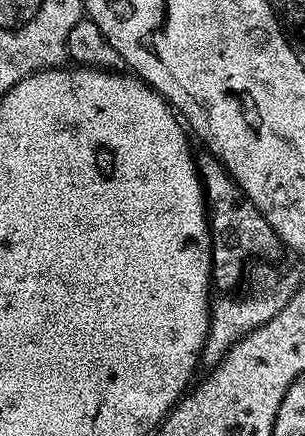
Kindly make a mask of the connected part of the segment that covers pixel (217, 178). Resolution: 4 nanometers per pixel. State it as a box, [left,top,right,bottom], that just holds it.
[196,153,282,289]

